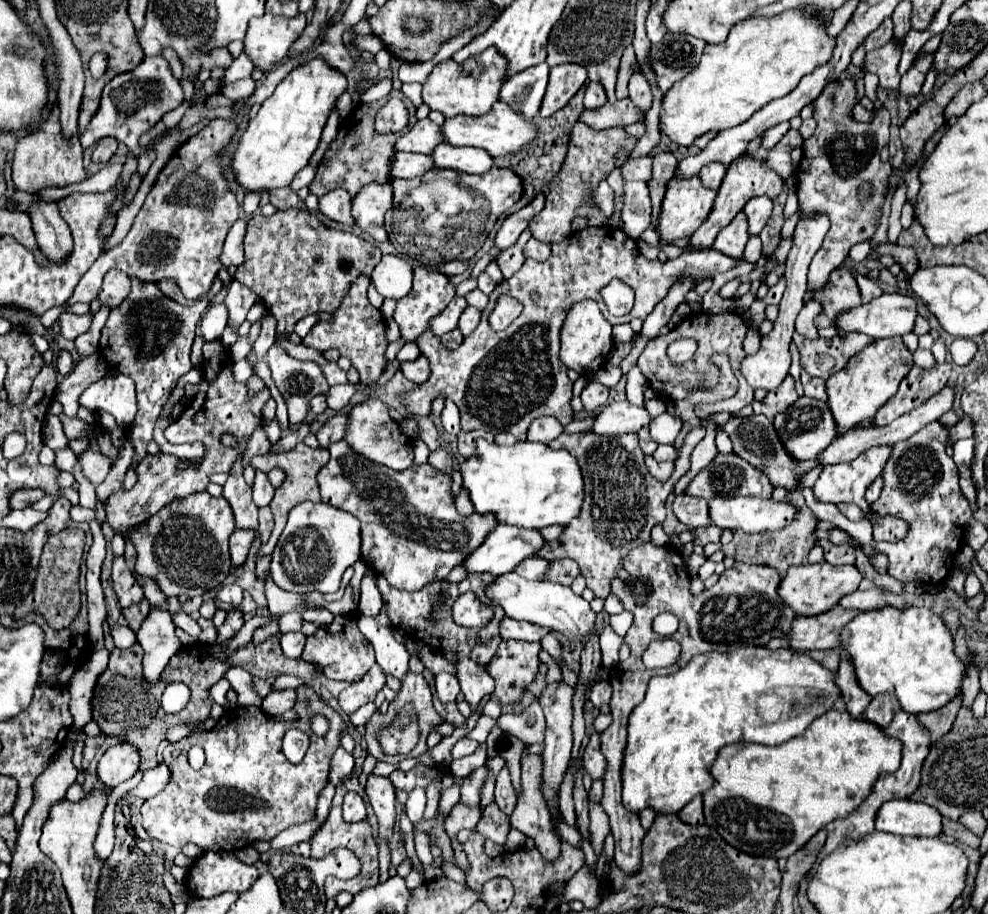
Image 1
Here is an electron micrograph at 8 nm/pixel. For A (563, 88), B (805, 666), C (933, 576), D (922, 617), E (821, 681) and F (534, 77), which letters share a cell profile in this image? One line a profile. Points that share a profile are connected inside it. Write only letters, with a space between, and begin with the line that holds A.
A
B E
C
D
F

